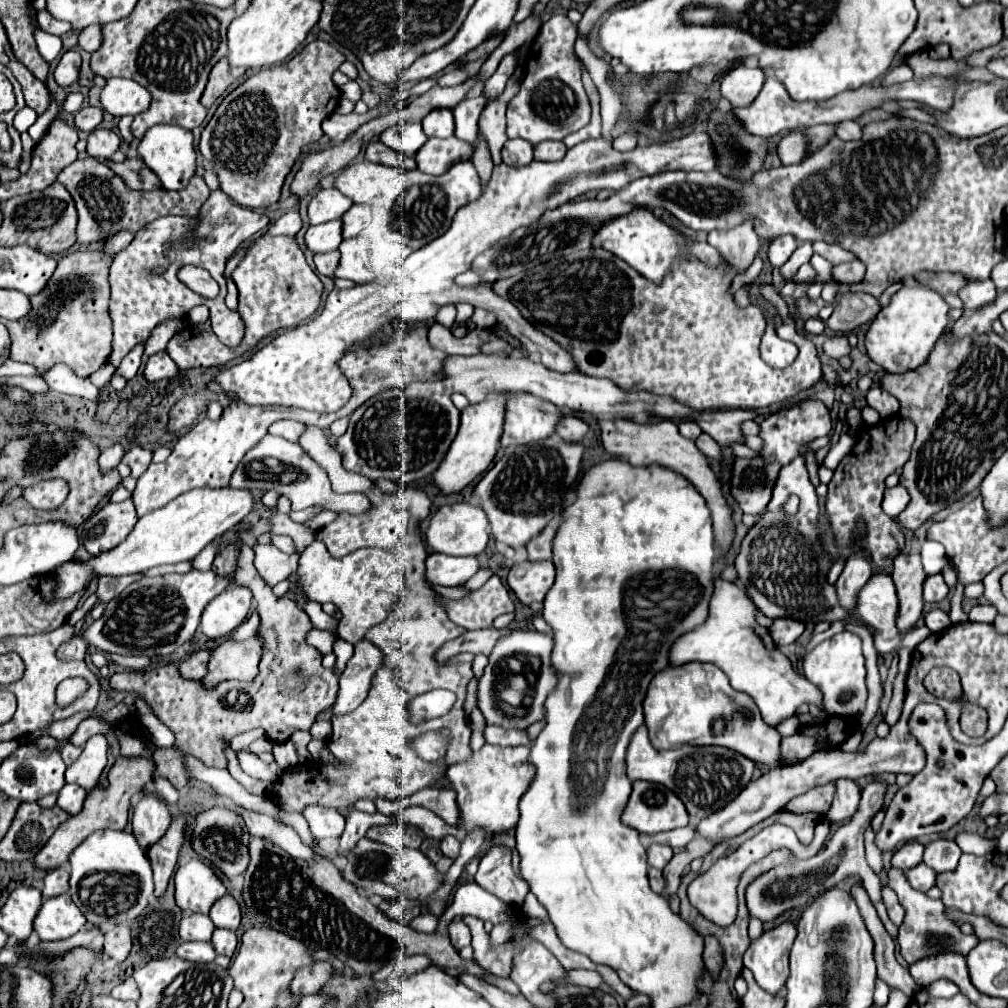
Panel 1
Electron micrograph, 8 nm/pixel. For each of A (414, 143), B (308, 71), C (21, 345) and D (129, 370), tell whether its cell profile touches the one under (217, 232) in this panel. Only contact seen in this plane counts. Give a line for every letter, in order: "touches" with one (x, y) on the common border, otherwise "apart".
A: apart
B: touches (238, 203)
C: touches (108, 309)
D: touches (131, 351)

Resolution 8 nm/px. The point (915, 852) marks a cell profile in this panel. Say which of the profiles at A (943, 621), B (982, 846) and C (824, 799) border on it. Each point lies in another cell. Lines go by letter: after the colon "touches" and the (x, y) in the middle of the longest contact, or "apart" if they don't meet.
A: apart
B: apart
C: apart

